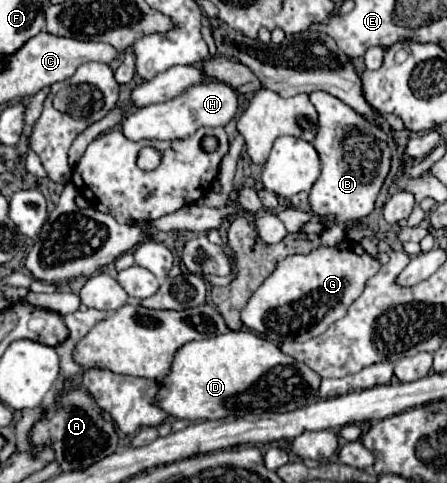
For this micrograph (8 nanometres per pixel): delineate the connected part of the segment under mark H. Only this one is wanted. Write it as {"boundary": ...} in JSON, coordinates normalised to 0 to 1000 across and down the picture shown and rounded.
{"boundary":[[[468,166],[450,178],[432,178],[418,190],[365,211],[365,215],[338,215],[320,219],[311,228],[298,228],[271,257],[275,277],[289,290],[396,290],[418,286],[436,277],[450,261],[503,261],[535,228],[535,207],[526,186],[508,178],[503,170]]]}

